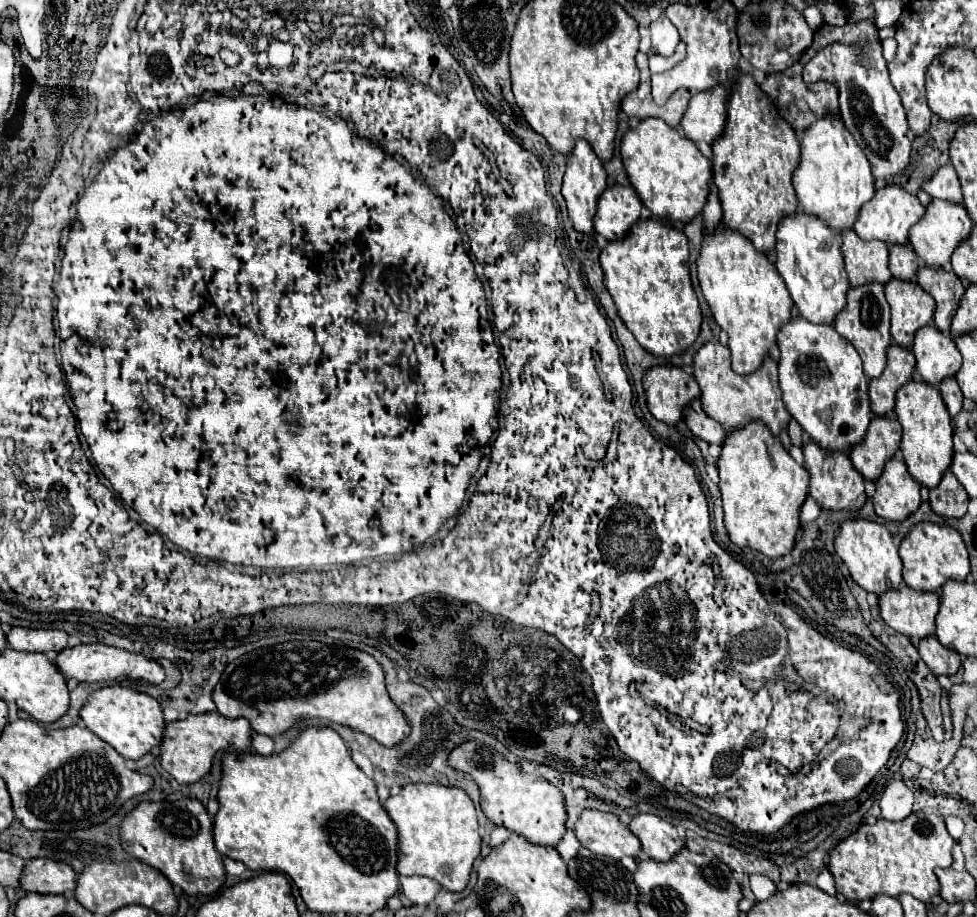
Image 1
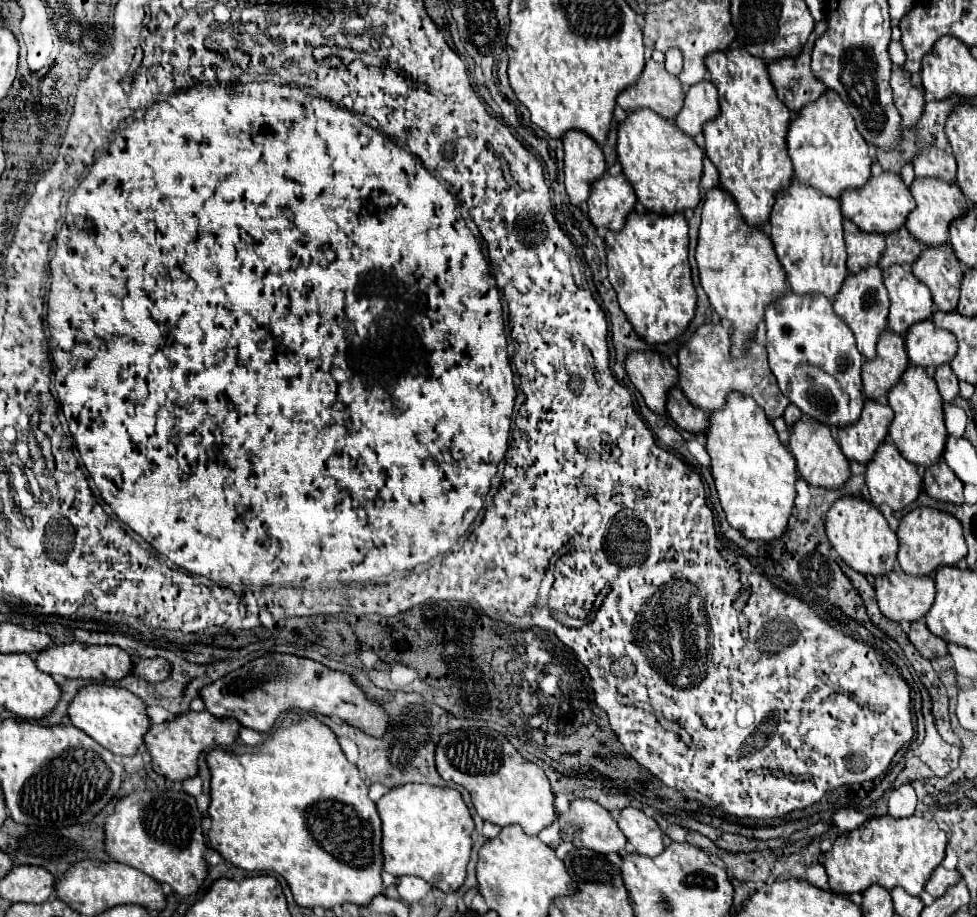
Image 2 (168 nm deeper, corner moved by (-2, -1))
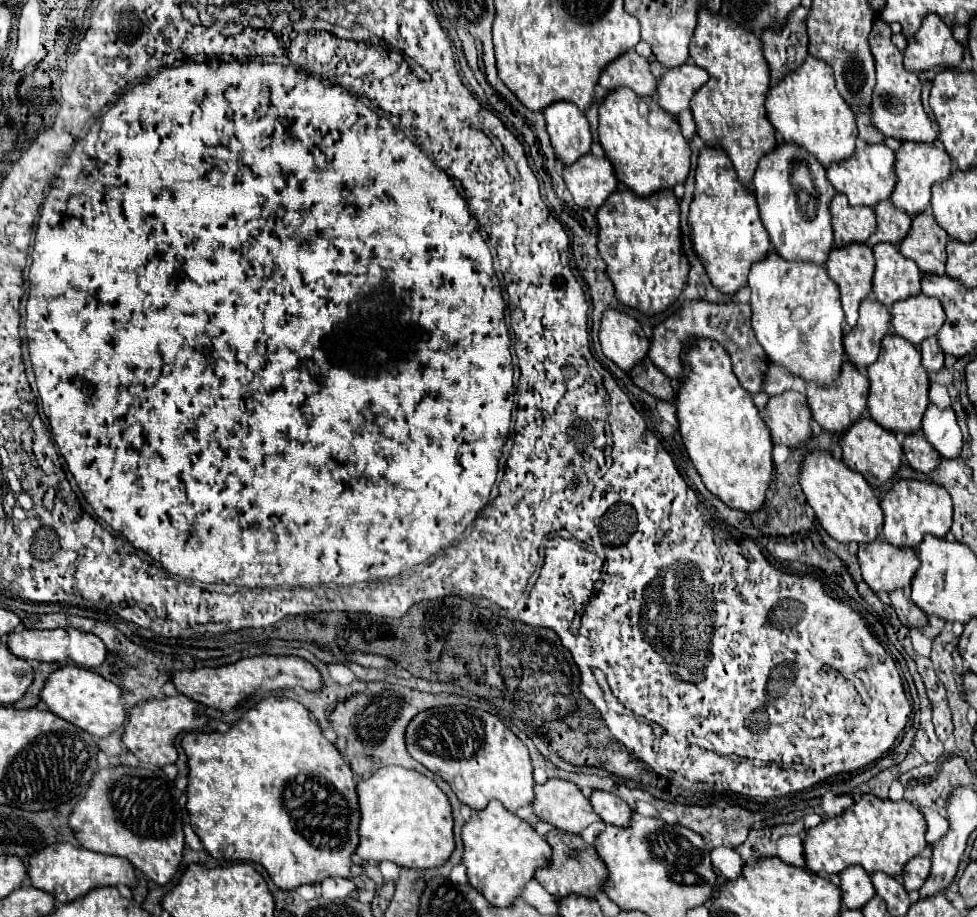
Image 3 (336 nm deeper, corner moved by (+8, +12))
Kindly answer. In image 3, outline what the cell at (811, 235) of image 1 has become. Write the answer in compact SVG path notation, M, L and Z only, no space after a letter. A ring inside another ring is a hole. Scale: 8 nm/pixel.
M782 142L760 160L754 174L754 190L762 224L770 234L772 250L790 262L812 262L816 266L824 266L828 262L830 250L834 248L832 218L828 206L836 190L828 182L826 170L820 166L820 162L816 162L816 158L812 158L804 148L794 146L792 142ZM798 166L808 168L808 186L794 182L792 174Z

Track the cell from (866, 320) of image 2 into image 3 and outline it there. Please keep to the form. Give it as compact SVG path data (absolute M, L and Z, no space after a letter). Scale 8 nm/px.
M860 244L860 246L844 246L844 250L834 248L830 252L830 256L828 256L826 270L828 270L828 276L834 280L834 284L840 290L842 308L844 308L844 314L846 314L846 326L848 328L854 328L856 322L858 322L858 306L872 292L872 276L874 276L872 248L868 248L866 244Z

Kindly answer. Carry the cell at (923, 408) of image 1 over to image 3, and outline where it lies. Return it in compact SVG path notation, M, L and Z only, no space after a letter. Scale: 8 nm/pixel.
M888 334L882 340L882 352L878 360L868 366L868 380L870 380L870 398L868 398L868 412L874 422L890 432L902 434L916 434L922 430L922 416L928 408L928 372L920 362L920 352L902 338Z

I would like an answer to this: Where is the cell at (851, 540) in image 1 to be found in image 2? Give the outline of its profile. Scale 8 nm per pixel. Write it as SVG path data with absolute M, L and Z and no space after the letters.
M844 497L834 501L834 505L826 513L826 535L838 555L854 567L862 575L884 575L896 567L896 553L898 553L898 539L896 533L888 527L884 515L864 499Z

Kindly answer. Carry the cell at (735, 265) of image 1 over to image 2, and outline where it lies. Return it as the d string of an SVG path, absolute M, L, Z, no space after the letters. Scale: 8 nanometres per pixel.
M720 185L706 191L696 261L700 283L710 299L710 305L734 327L732 355L740 357L748 339L752 337L752 331L756 331L758 323L764 319L766 305L776 301L778 295L784 295L788 287L772 239L764 231L746 225L736 207L736 201Z

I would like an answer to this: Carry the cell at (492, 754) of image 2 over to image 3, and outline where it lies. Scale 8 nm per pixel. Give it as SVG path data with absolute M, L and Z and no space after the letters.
M438 706L420 712L406 730L412 758L444 778L458 800L482 810L490 800L500 800L506 810L516 812L534 800L534 778L528 748L512 734L500 718L468 706Z

